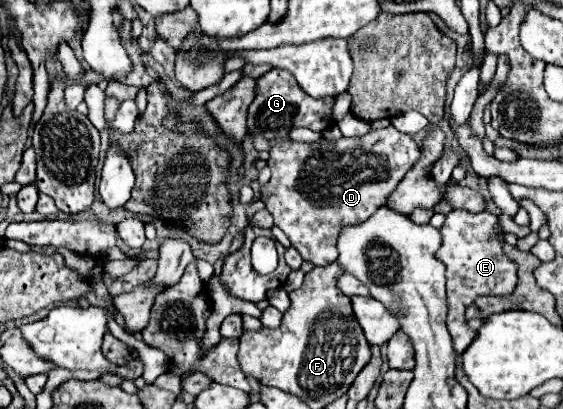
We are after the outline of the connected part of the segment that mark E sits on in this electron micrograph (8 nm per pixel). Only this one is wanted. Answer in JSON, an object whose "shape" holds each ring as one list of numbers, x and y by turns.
{"shape":[[452,209,446,215,444,225,440,227,442,233,442,247,438,249,436,257,446,265,446,291,448,291,448,317,446,325,453,339,457,355,462,349,472,343,476,331,466,327,464,311,472,305,478,295,508,295,516,287,516,265,504,255,502,239,498,229,498,217,482,211,482,213,468,213,462,209]]}

